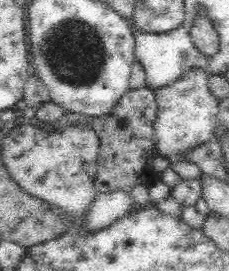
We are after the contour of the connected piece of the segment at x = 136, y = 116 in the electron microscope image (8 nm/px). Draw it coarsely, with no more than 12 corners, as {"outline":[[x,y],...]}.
{"outline":[[146,85],[105,115],[66,113],[100,139],[99,194],[153,186],[157,102]]}

